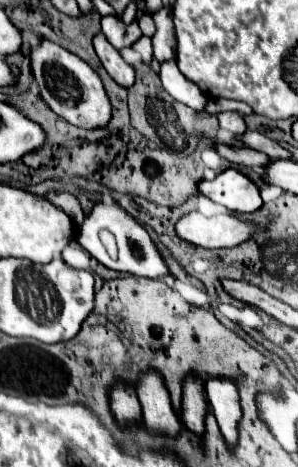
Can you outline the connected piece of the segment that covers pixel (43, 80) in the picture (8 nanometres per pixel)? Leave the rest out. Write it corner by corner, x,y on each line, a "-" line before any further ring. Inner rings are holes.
41,39
37,47
31,49
31,69
33,75
39,83
39,93
47,101
47,105
63,119
69,123
83,127
83,129
95,129
95,127
105,127
111,119
111,103
105,95
101,77
97,71
87,65
83,59
67,51
65,47

